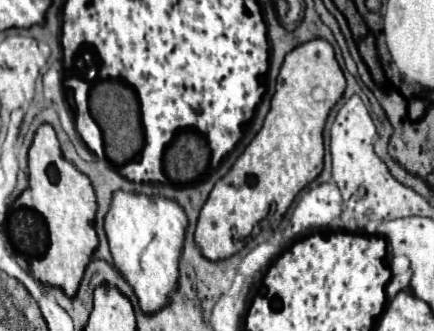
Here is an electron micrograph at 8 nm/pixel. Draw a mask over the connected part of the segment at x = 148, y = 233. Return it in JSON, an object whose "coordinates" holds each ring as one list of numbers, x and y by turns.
{"coordinates":[[116,191,112,195,110,209,104,217,110,253,114,257,114,267,134,289,144,313,156,313,162,309,162,305,166,305,170,295,176,291,178,261,182,255,186,225,188,219,184,209,172,199,126,191]]}

